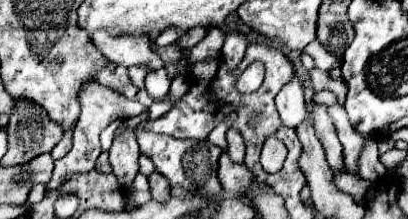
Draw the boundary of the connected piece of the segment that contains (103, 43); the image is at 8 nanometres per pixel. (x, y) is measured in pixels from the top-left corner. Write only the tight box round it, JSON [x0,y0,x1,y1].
[90,30,164,70]

